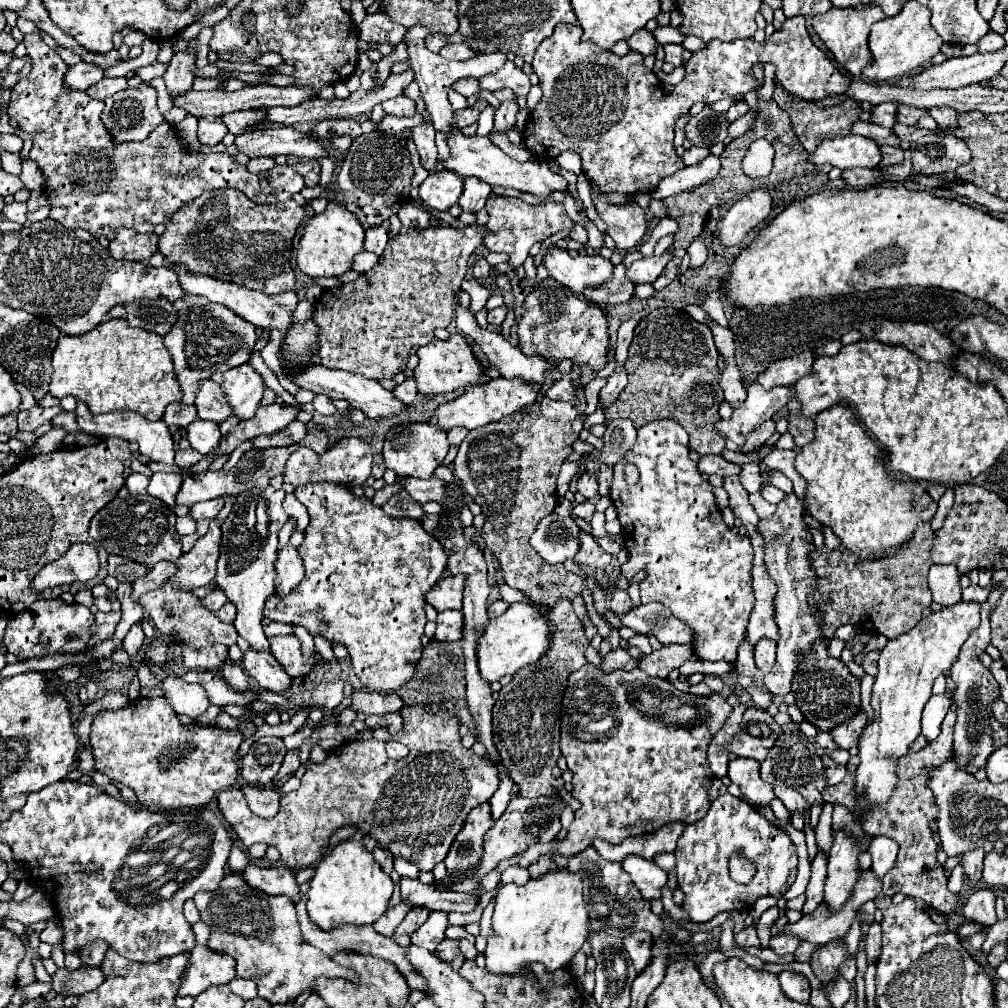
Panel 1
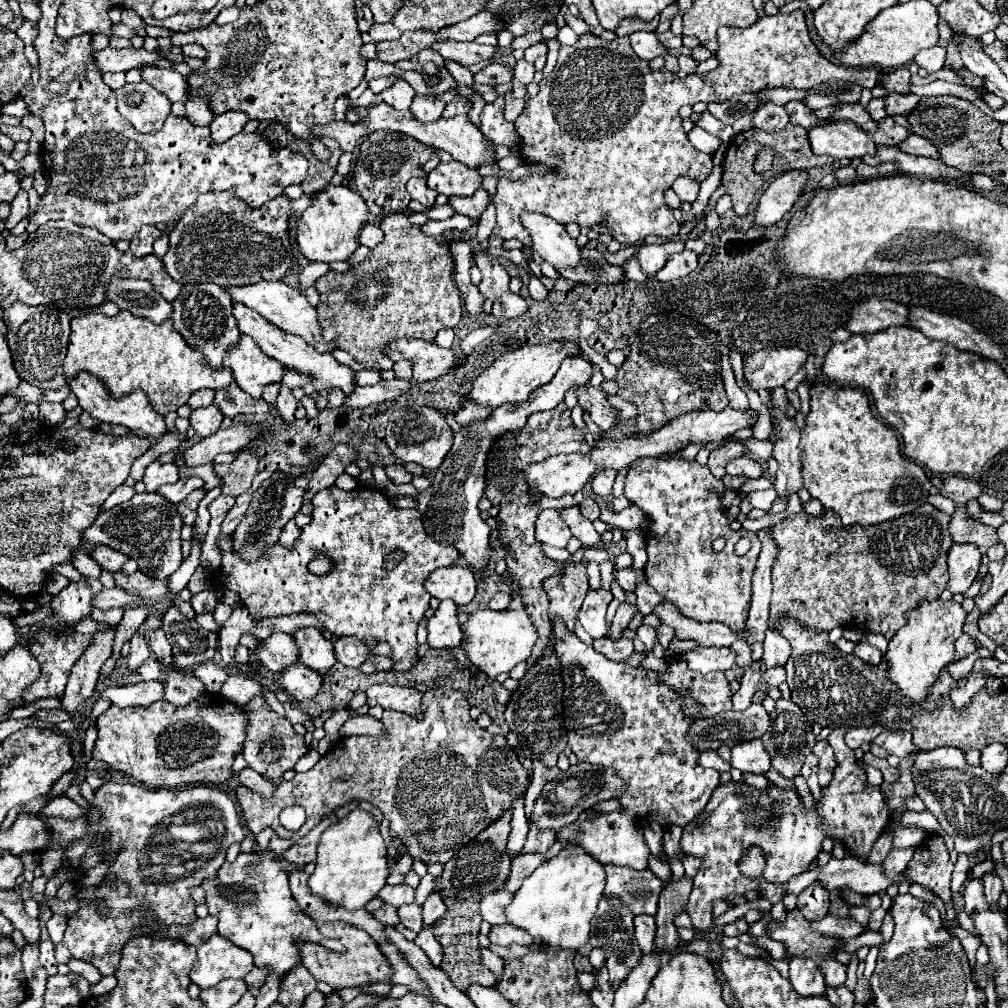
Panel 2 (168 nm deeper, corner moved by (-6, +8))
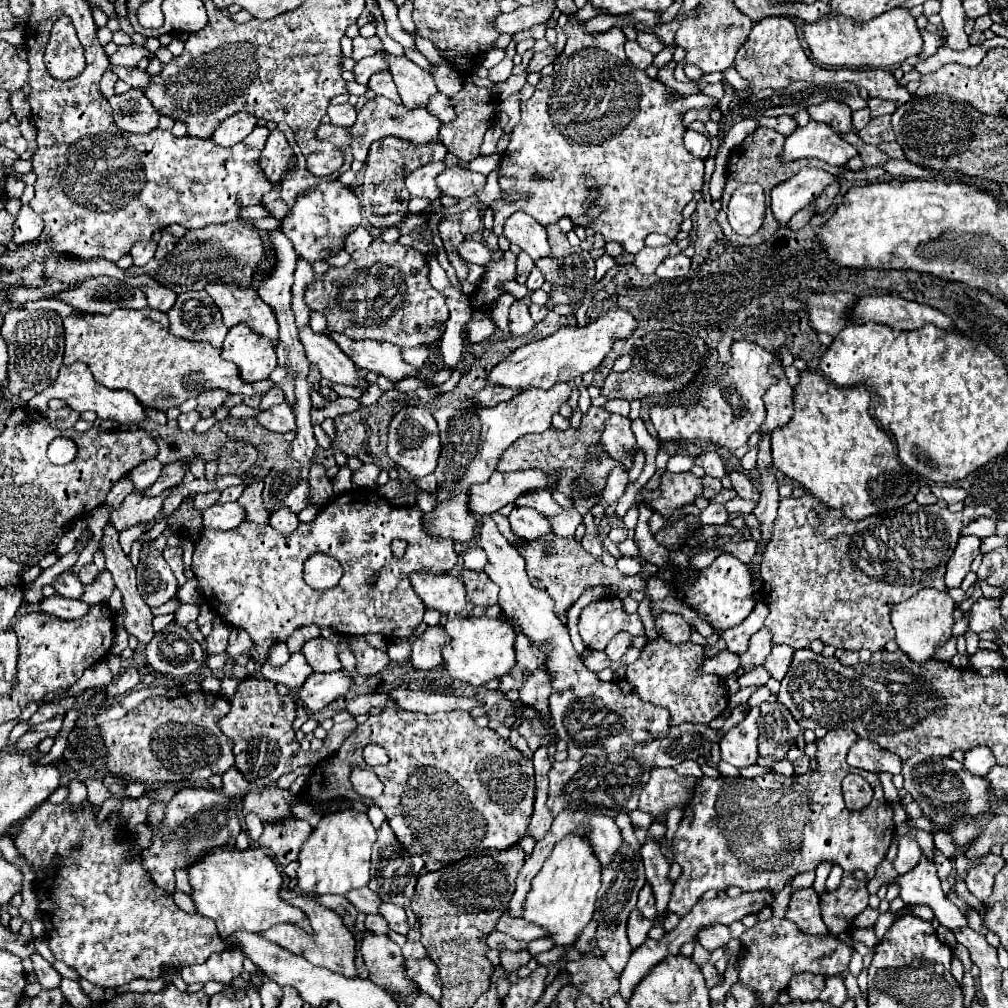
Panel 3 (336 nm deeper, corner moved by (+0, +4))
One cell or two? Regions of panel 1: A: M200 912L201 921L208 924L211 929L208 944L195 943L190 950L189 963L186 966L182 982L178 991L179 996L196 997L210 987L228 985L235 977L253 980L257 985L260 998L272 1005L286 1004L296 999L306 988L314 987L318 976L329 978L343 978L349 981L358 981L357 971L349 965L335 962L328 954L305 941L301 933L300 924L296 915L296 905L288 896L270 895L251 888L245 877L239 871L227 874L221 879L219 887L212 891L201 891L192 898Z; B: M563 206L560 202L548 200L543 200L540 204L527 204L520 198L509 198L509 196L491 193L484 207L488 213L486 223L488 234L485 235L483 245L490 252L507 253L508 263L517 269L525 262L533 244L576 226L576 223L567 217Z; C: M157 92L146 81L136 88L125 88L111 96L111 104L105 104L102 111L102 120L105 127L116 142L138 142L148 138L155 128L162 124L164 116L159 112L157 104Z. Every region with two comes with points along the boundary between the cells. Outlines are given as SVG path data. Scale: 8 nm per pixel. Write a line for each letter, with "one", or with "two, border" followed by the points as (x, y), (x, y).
A: two, border (207, 945), (214, 950), (227, 953), (235, 961), (235, 973), (237, 975)
B: one
C: one

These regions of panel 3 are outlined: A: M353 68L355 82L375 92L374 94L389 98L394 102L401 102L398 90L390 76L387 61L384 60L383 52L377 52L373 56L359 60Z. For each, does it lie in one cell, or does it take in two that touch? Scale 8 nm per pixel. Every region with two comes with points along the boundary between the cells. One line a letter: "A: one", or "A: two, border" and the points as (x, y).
A: two, border (387, 69), (376, 71), (368, 79), (367, 84)

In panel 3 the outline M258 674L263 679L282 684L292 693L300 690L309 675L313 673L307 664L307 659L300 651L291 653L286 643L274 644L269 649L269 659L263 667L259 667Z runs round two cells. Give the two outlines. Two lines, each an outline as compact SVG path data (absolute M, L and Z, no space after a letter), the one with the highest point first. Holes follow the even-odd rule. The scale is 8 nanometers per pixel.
M281 642L274 644L274 646L269 649L269 659L267 663L275 667L280 667L286 664L290 657L291 652L289 652L287 644Z
M300 651L291 653L287 663L280 667L266 663L263 667L259 667L258 670L259 676L263 679L282 684L289 688L292 693L300 690L309 675L313 673L312 668L307 664L307 659Z

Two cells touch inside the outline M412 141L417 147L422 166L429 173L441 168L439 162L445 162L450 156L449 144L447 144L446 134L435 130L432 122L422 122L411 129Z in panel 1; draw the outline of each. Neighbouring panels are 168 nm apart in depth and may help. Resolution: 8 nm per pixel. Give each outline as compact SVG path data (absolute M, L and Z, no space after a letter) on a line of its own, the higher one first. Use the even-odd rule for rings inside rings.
M422 122L422 124L411 129L412 141L415 143L418 154L421 157L422 166L429 173L435 172L438 169L438 149L435 145L435 131L432 122Z
M438 130L435 131L435 145L438 149L438 161L437 161L437 168L441 168L441 164L439 162L445 162L450 156L450 150L449 150L449 144L447 144L447 138L446 134L444 134L442 131Z

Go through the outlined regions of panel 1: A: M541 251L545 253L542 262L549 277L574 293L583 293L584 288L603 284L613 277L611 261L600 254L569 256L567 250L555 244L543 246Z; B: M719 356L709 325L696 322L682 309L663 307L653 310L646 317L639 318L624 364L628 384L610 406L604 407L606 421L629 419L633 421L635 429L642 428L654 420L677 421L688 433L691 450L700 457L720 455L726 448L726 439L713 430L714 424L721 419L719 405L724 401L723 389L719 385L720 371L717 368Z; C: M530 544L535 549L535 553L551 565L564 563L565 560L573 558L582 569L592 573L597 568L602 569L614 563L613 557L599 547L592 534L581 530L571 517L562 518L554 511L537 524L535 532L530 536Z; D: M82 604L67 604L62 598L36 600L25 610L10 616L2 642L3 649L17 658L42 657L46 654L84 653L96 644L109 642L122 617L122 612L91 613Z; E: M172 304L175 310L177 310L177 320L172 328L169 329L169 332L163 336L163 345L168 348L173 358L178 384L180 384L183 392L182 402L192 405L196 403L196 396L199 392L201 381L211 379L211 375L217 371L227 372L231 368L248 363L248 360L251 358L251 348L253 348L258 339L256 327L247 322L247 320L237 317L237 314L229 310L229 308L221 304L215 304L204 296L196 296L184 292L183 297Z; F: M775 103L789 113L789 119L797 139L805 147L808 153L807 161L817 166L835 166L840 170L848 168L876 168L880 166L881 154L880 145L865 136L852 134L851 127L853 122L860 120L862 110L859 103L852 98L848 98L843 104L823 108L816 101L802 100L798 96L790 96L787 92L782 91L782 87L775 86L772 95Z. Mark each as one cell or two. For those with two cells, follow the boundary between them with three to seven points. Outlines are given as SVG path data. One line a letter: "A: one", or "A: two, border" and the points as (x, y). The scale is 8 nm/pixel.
A: one
B: one
C: two, border (580, 529), (577, 536), (578, 544), (577, 551), (573, 556), (574, 558)
D: two, border (94, 615), (92, 626), (89, 629), (87, 643), (89, 648)
E: one
F: two, border (851, 133), (825, 138), (808, 153)

